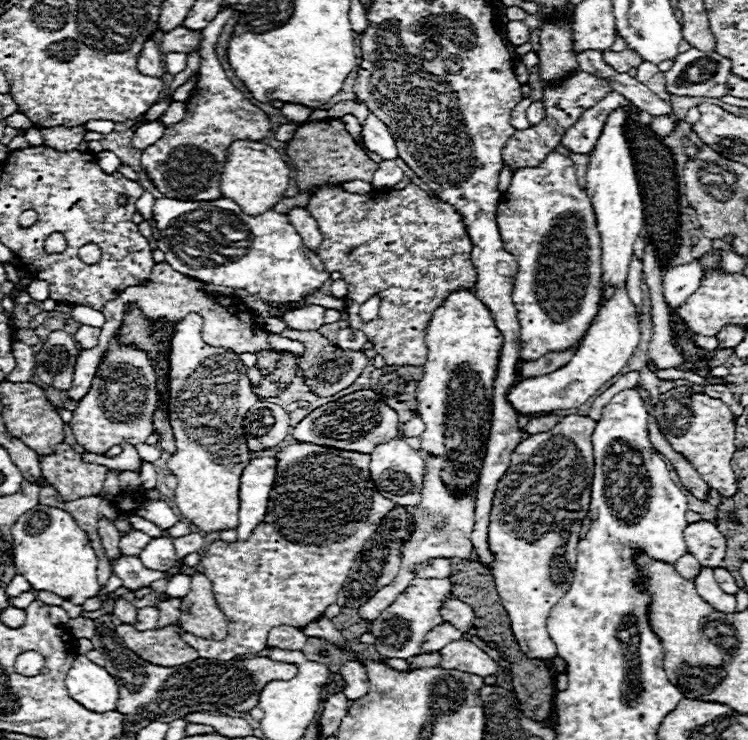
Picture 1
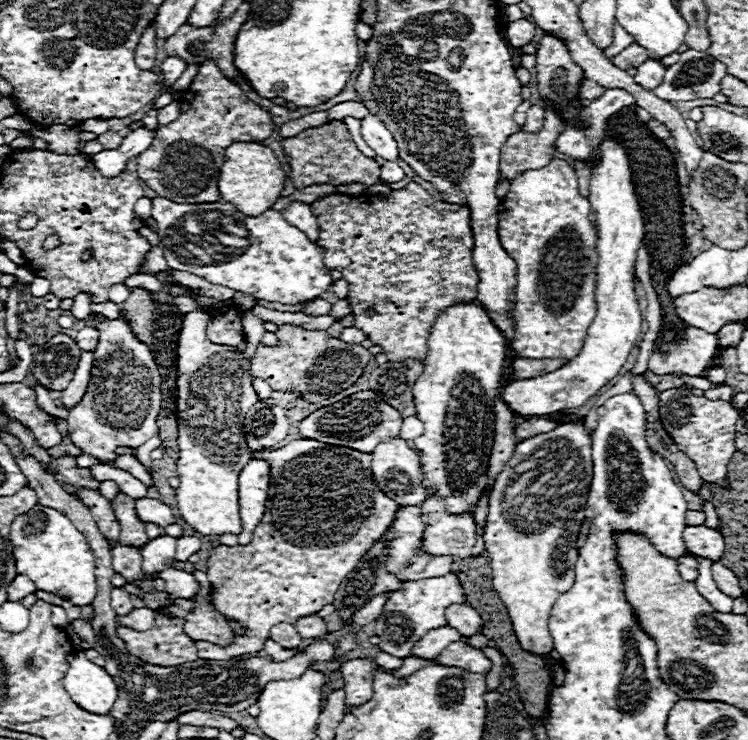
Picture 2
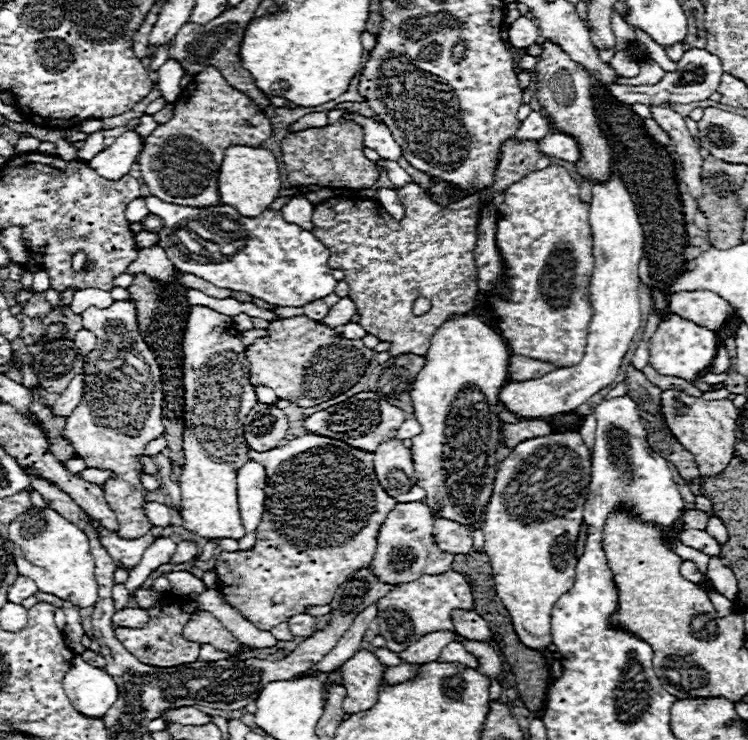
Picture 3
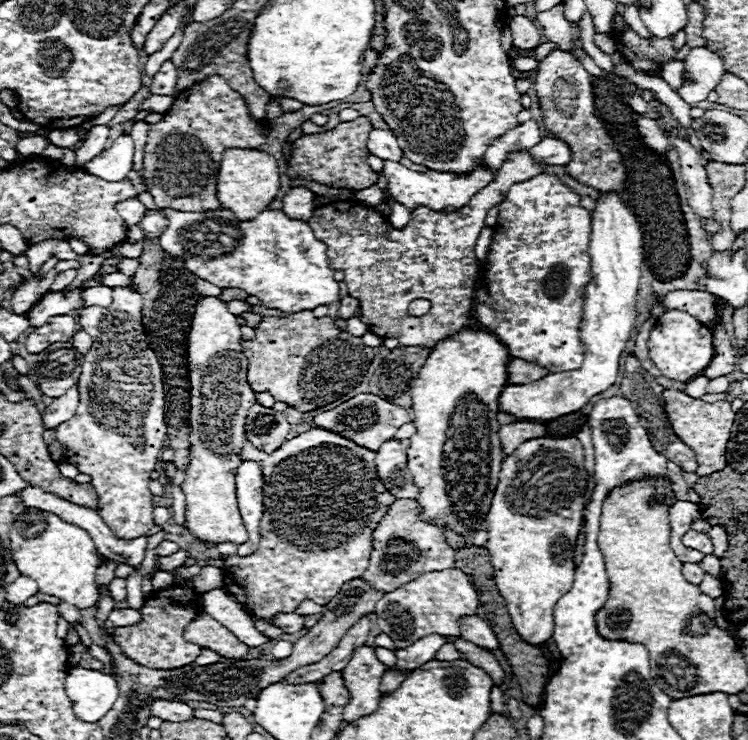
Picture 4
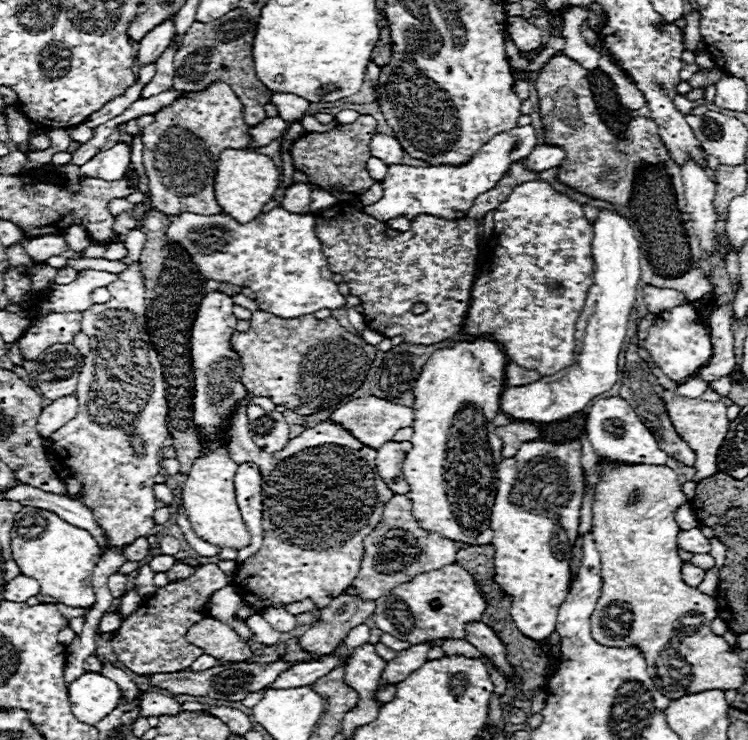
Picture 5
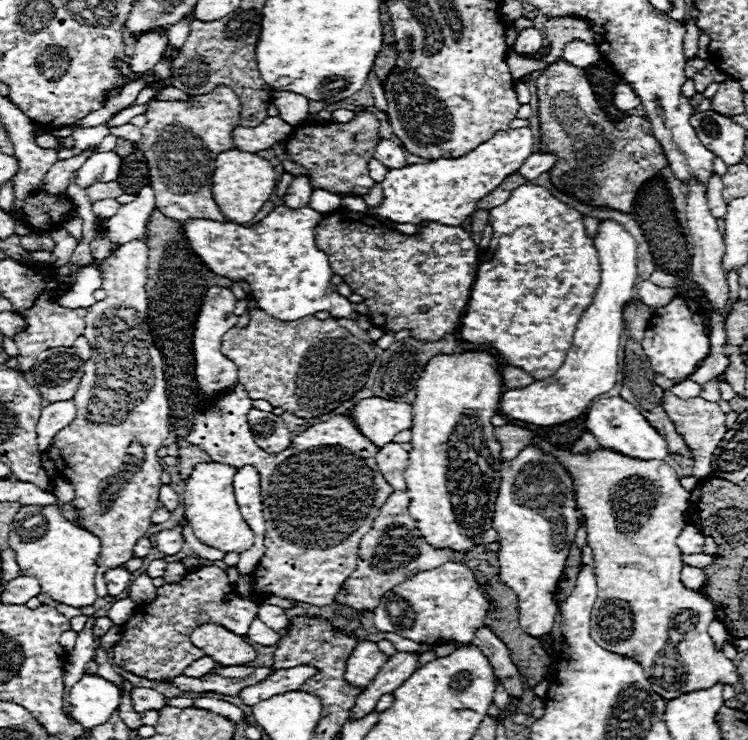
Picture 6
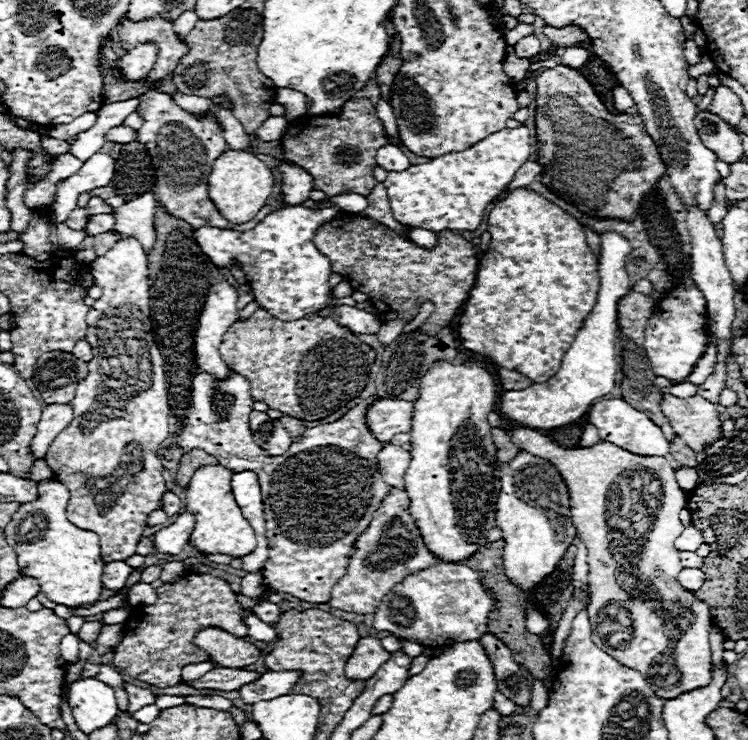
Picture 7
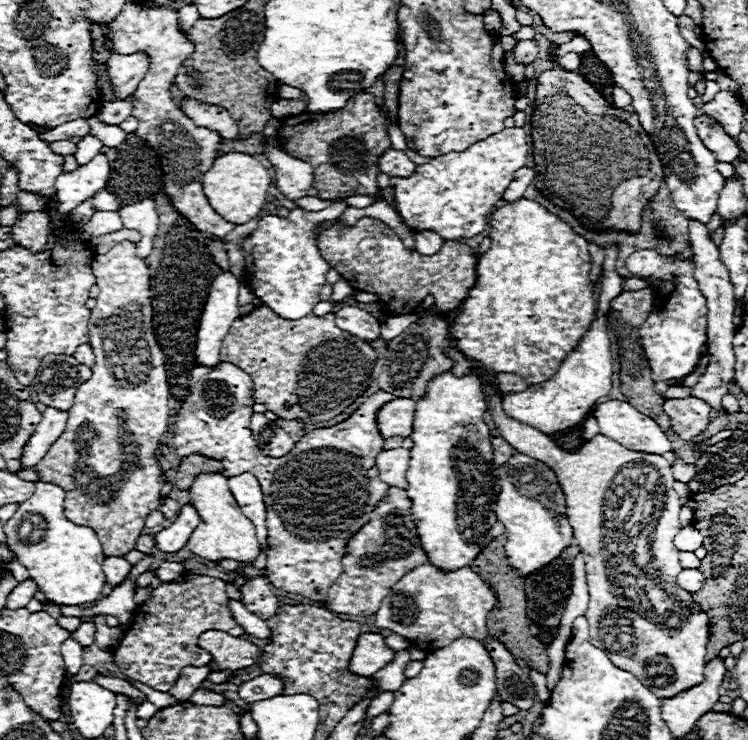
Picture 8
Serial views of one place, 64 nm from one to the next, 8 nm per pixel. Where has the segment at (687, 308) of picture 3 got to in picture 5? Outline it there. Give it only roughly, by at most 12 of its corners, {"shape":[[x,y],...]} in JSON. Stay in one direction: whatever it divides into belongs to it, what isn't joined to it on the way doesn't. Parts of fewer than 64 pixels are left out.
{"shape":[[646,284],[642,294],[652,314],[676,304],[696,304],[672,288]]}

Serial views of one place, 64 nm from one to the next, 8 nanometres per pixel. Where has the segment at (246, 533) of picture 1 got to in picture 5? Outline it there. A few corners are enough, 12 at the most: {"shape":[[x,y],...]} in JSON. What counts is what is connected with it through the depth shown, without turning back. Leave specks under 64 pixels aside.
{"shape":[[252,462],[234,476],[236,502],[252,532],[238,564],[262,548],[262,476]]}

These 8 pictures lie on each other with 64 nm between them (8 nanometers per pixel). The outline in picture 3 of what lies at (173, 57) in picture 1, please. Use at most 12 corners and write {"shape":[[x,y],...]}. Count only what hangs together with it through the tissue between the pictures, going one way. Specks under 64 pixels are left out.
{"shape":[[168,60],[156,72],[156,90],[176,102],[184,70]]}

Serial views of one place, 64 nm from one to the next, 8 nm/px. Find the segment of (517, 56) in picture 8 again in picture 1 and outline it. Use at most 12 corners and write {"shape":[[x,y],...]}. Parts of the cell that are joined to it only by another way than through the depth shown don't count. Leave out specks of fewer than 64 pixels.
{"shape":[[508,22],[506,36],[514,46],[526,44],[532,30],[524,22]]}

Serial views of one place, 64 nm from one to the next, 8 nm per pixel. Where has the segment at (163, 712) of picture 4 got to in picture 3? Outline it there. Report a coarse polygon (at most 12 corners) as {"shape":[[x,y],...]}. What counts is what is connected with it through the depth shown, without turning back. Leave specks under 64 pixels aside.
{"shape":[[194,706],[166,710],[166,722],[208,724],[210,716]]}

